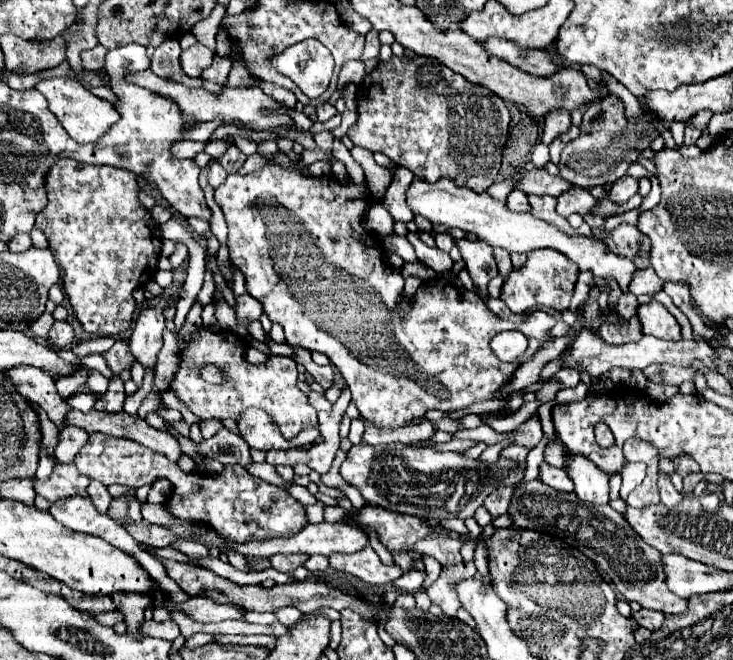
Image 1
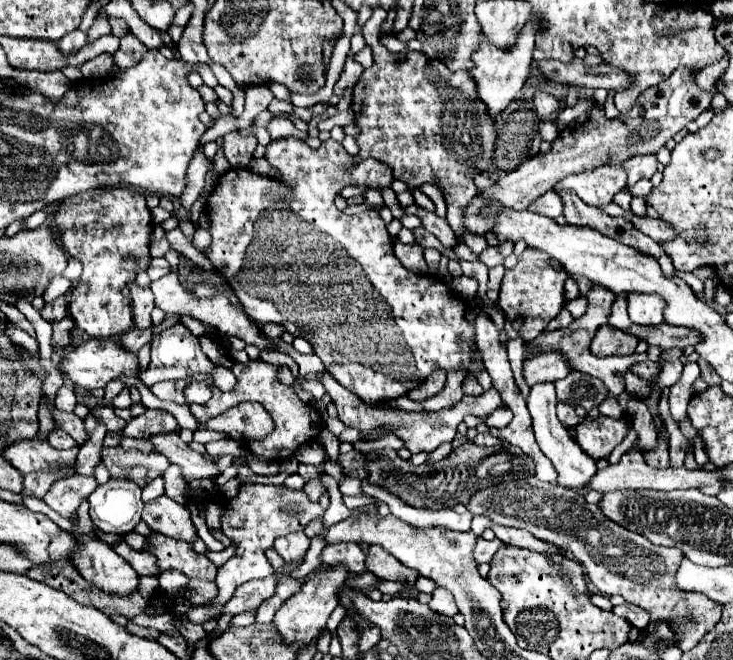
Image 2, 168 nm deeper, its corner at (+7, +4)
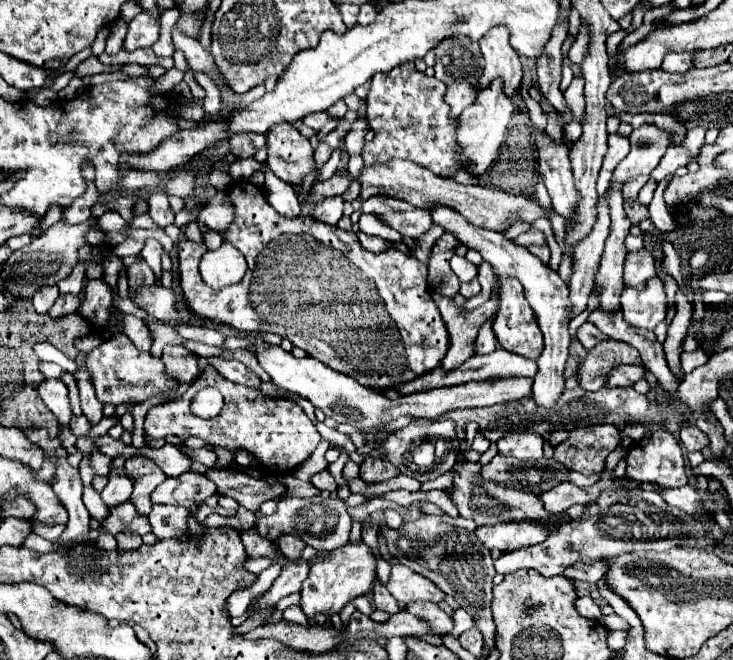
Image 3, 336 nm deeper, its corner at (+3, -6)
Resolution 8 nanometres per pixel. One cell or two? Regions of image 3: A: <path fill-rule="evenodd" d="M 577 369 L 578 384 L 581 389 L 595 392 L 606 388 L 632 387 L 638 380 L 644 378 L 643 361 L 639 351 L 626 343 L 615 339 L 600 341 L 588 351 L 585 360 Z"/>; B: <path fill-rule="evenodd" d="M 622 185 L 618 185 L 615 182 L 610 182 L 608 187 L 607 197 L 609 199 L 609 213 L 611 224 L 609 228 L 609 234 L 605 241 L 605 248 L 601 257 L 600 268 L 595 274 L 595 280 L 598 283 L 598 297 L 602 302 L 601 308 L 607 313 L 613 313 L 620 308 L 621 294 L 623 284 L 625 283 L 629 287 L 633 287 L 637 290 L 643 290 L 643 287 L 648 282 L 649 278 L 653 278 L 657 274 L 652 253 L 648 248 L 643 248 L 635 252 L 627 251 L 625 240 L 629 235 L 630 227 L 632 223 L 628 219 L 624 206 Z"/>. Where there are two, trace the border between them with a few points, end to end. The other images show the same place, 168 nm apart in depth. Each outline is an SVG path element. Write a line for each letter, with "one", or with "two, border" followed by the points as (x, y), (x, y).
A: two, border (642, 366), (635, 364), (616, 366), (608, 374), (603, 383), (604, 386)
B: two, border (628, 251), (622, 264), (622, 280), (624, 282)

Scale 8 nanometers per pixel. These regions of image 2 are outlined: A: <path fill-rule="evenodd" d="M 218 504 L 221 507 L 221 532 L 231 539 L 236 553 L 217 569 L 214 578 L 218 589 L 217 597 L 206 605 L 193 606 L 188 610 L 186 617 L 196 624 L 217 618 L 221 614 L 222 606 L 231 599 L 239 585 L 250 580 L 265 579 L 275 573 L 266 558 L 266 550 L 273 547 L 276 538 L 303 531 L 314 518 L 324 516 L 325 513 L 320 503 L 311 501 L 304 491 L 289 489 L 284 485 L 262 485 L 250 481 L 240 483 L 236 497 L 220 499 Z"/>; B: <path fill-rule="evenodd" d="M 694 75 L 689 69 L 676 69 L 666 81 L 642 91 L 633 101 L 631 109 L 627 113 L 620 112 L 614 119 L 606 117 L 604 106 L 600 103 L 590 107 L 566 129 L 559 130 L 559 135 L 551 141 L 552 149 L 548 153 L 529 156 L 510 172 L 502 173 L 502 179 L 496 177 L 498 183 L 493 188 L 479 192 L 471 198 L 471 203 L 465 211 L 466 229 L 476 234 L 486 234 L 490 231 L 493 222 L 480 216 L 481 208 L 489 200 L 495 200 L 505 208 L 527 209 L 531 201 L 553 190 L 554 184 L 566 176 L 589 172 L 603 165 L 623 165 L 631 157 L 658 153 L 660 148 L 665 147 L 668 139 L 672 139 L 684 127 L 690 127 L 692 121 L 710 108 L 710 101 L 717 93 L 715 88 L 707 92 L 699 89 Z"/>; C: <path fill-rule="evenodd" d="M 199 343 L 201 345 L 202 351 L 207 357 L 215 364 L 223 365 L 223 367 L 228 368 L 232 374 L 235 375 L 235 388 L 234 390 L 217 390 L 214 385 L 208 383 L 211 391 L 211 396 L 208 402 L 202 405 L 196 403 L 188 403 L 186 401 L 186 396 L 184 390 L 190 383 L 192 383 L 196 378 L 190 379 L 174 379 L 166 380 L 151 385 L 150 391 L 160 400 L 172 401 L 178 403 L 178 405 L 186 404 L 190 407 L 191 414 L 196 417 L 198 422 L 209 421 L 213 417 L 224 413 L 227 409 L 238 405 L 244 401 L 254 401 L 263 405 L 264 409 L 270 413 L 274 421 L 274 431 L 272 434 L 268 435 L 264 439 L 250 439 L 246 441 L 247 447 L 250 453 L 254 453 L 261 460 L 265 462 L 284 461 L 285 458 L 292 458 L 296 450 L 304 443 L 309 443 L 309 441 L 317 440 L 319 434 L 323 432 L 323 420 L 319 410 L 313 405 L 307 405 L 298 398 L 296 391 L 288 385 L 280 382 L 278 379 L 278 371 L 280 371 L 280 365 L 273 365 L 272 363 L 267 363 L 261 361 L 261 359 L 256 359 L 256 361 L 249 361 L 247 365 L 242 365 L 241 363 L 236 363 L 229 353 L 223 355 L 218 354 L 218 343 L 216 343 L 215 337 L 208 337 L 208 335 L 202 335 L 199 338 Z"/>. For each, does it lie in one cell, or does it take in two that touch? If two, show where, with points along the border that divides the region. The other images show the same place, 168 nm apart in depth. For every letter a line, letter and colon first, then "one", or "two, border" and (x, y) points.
A: one
B: one
C: one

